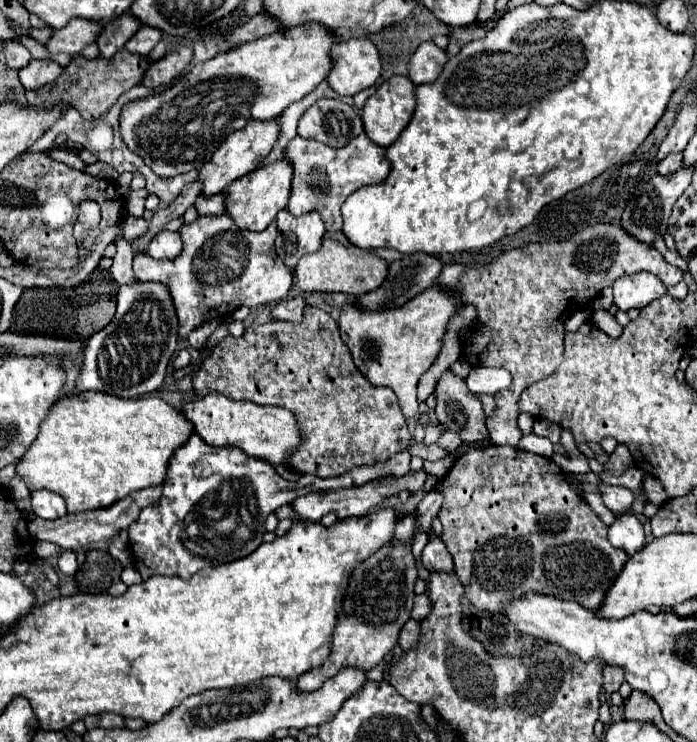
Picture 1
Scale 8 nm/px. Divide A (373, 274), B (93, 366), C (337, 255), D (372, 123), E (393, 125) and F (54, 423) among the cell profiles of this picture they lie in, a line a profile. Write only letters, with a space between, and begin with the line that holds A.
A C
B
D E
F

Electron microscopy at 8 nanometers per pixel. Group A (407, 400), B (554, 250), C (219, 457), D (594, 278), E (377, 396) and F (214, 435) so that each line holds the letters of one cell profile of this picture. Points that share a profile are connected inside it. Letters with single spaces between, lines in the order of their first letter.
A
B D
C
E
F

